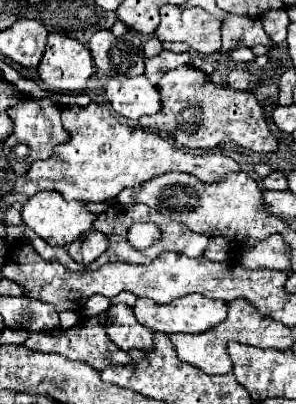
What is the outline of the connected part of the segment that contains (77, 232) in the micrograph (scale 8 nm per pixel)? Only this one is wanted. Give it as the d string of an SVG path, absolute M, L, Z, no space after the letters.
M40 191L34 197L30 197L22 205L22 217L24 223L48 245L68 245L76 241L82 233L92 229L92 221L96 219L92 213L84 209L82 201L66 201L64 197L60 197L58 191Z

